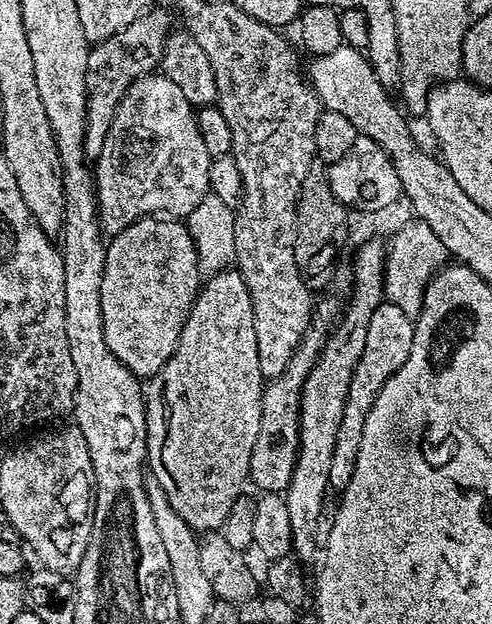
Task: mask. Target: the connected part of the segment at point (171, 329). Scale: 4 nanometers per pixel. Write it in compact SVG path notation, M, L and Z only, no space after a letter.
M142 218L134 220L131 226L127 226L119 235L108 241L105 249L105 265L103 266L103 286L101 287L101 305L103 306L103 334L107 338L107 346L127 370L131 370L138 378L148 378L163 370L163 366L175 354L175 348L179 346L179 338L183 334L183 328L193 310L193 304L197 301L197 293L203 287L203 269L201 260L197 256L197 247L188 227L177 218Z

